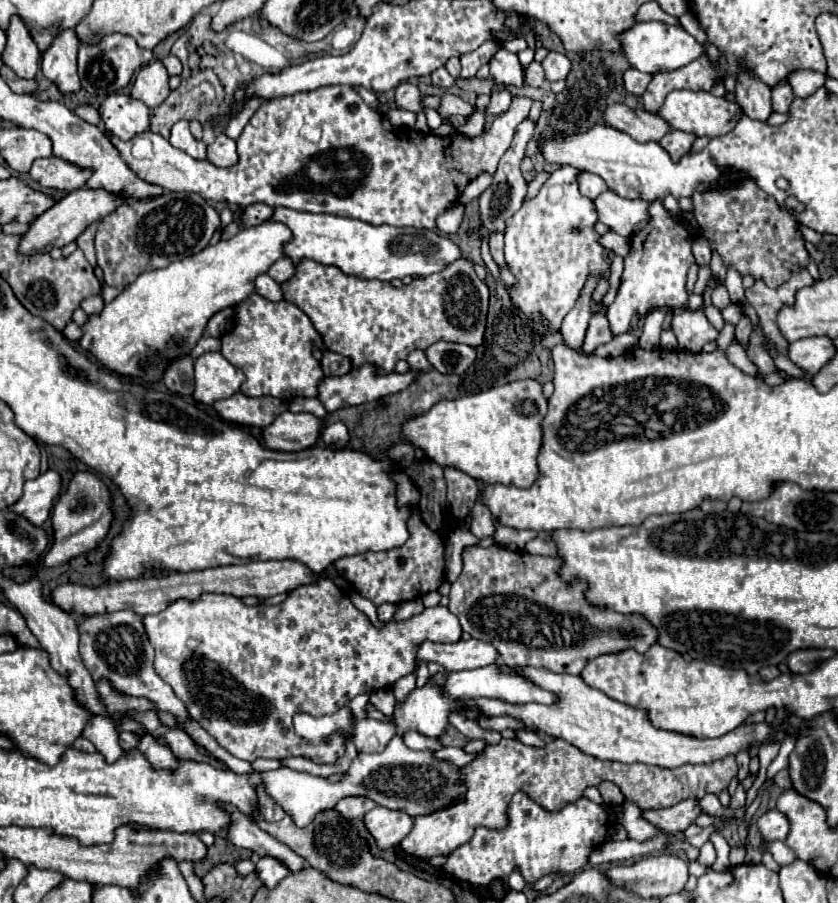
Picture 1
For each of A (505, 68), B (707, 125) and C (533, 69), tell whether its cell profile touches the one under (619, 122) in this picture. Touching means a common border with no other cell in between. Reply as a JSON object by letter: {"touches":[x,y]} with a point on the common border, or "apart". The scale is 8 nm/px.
{"A":"apart","B":{"touches":[665,120]},"C":"apart"}

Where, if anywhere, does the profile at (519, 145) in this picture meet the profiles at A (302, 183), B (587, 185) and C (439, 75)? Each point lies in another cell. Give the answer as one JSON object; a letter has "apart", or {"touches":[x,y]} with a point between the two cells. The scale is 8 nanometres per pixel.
{"A":{"touches":[509,145]},"B":"apart","C":"apart"}

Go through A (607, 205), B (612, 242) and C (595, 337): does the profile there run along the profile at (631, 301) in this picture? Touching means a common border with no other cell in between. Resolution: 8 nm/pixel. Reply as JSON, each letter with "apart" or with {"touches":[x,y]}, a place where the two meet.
{"A":{"touches":[636,232]},"B":{"touches":[628,248]},"C":{"touches":[609,323]}}

